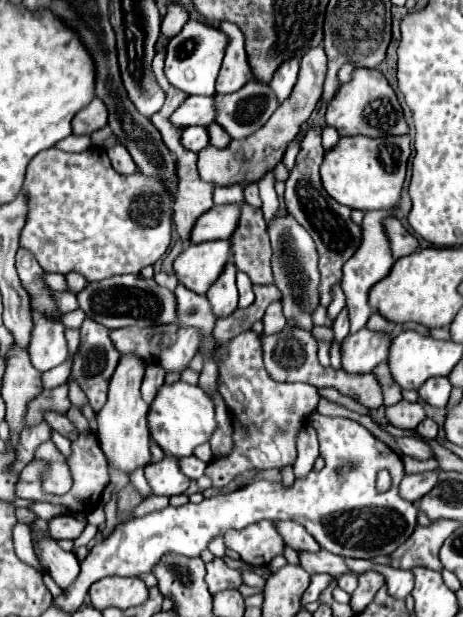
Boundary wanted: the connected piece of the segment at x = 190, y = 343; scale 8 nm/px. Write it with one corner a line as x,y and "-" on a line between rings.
179,328
177,340
169,348
161,350
157,360
165,368
165,372
183,372
189,368
191,358
197,354
199,346
199,330
197,328

